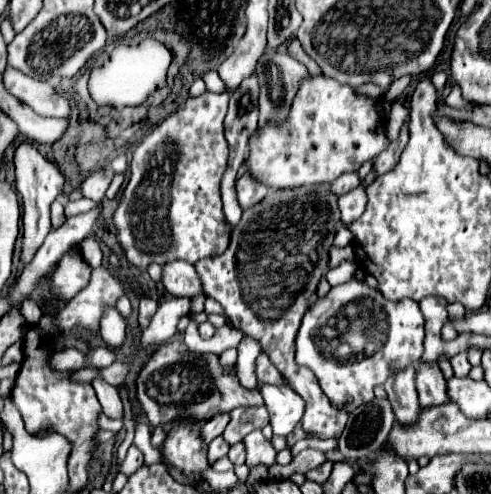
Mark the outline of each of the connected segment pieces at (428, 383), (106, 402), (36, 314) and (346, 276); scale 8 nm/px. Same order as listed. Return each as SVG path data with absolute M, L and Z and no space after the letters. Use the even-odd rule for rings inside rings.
M419 363L415 373L415 387L421 407L451 403L445 393L445 377L437 363Z
M95 379L93 383L93 389L97 391L97 397L99 397L99 403L103 407L103 413L107 417L113 417L113 419L121 419L123 417L123 403L121 403L121 397L119 397L119 391L105 383L103 379Z
M25 301L23 307L21 307L21 313L25 315L25 319L27 319L31 325L33 325L35 321L39 321L39 317L41 317L41 309L37 307L35 301Z
M347 260L332 268L326 275L327 281L331 287L343 284L354 277L356 263L353 260Z

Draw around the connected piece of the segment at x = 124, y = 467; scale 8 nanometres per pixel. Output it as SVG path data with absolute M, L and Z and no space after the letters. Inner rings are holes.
M131 445L128 449L126 458L121 465L120 471L125 473L125 475L130 476L143 464L143 454L134 445Z

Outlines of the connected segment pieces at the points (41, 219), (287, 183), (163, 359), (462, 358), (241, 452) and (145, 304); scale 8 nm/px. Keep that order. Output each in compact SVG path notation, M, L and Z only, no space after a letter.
M21 141L17 145L13 163L15 163L15 187L17 187L17 191L21 193L21 199L23 199L23 229L25 229L25 235L23 235L21 261L29 263L33 259L35 249L41 245L41 241L51 231L51 213L49 213L49 207L55 201L55 197L63 191L65 177L55 167L55 163L45 159L41 155L41 151L37 149L37 145L33 145L29 141Z
M325 75L305 77L299 83L287 119L281 125L269 123L257 129L255 135L249 139L249 149L245 157L247 173L271 189L295 189L303 185L333 183L343 173L359 171L359 167L365 161L379 157L389 145L385 133L385 119L379 115L377 107L379 107L379 99L359 95L355 89L335 79L329 79Z
M181 339L163 343L153 351L143 365L141 373L137 375L137 401L139 409L143 415L147 415L149 423L153 427L175 421L177 417L193 417L193 419L209 419L213 413L221 409L235 409L239 405L261 405L263 399L259 395L261 385L265 383L275 383L283 385L281 373L271 365L271 361L261 353L257 359L257 377L259 385L255 391L243 389L239 385L239 379L235 375L235 369L225 371L219 365L219 359L215 355L199 355L199 353L189 353L185 349Z
M457 353L457 355L451 359L451 365L453 365L457 377L467 377L467 373L469 373L469 369L471 369L465 353Z
M243 443L231 445L227 457L233 461L233 465L243 465L245 463L245 445Z
M143 297L139 303L139 325L141 325L141 329L145 329L149 325L155 311L157 311L157 303L151 297Z

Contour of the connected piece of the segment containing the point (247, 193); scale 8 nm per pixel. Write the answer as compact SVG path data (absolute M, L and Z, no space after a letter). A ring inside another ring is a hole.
M239 177L235 181L235 189L237 189L237 201L239 201L239 207L245 211L245 209L251 209L255 207L265 195L269 189L265 189L263 185L257 185L257 181L253 181L251 177Z

